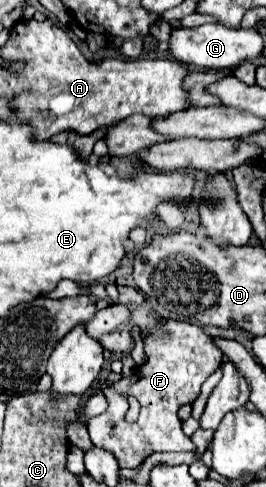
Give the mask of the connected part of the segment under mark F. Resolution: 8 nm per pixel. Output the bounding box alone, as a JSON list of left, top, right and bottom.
[88,318,222,468]

